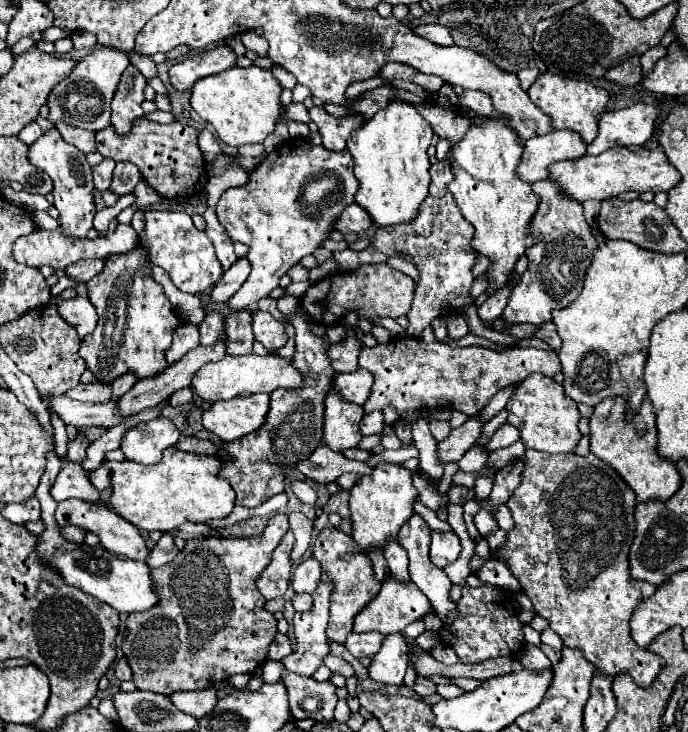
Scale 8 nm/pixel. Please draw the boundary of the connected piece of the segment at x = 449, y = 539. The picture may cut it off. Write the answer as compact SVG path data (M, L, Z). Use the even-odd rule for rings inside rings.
M432 531L432 545L430 545L430 561L436 567L444 567L456 561L460 555L460 539L454 531Z

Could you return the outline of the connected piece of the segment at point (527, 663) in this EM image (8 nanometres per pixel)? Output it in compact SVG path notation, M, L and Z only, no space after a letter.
M526 645L526 651L522 651L520 655L520 663L524 665L524 669L530 669L530 671L542 671L552 667L546 655L536 645Z

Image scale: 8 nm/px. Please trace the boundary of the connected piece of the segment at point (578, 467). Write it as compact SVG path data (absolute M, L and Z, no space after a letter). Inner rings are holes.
M526 449L522 459L524 471L520 475L520 485L508 499L514 529L506 533L504 547L492 551L492 555L504 561L518 577L524 593L534 605L534 611L550 621L550 629L560 635L564 647L580 649L602 675L614 679L618 673L628 673L638 687L650 687L664 667L662 657L632 643L628 627L632 611L642 603L642 599L656 591L648 583L630 579L628 549L636 529L634 491L630 491L626 483L610 471L610 467L590 453L586 457L578 457L574 453L552 455Z

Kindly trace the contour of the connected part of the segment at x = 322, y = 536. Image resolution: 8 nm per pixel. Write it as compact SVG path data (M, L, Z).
M330 527L330 529L324 529L318 533L318 537L314 541L314 557L324 567L324 573L328 573L336 583L334 595L330 599L328 627L332 631L344 631L352 625L354 615L358 615L358 611L362 607L366 607L366 603L370 599L374 599L374 595L380 591L380 583L374 579L372 561L366 559L366 555L358 555L358 547L354 547L354 541L350 539L350 535L342 533L336 527Z

